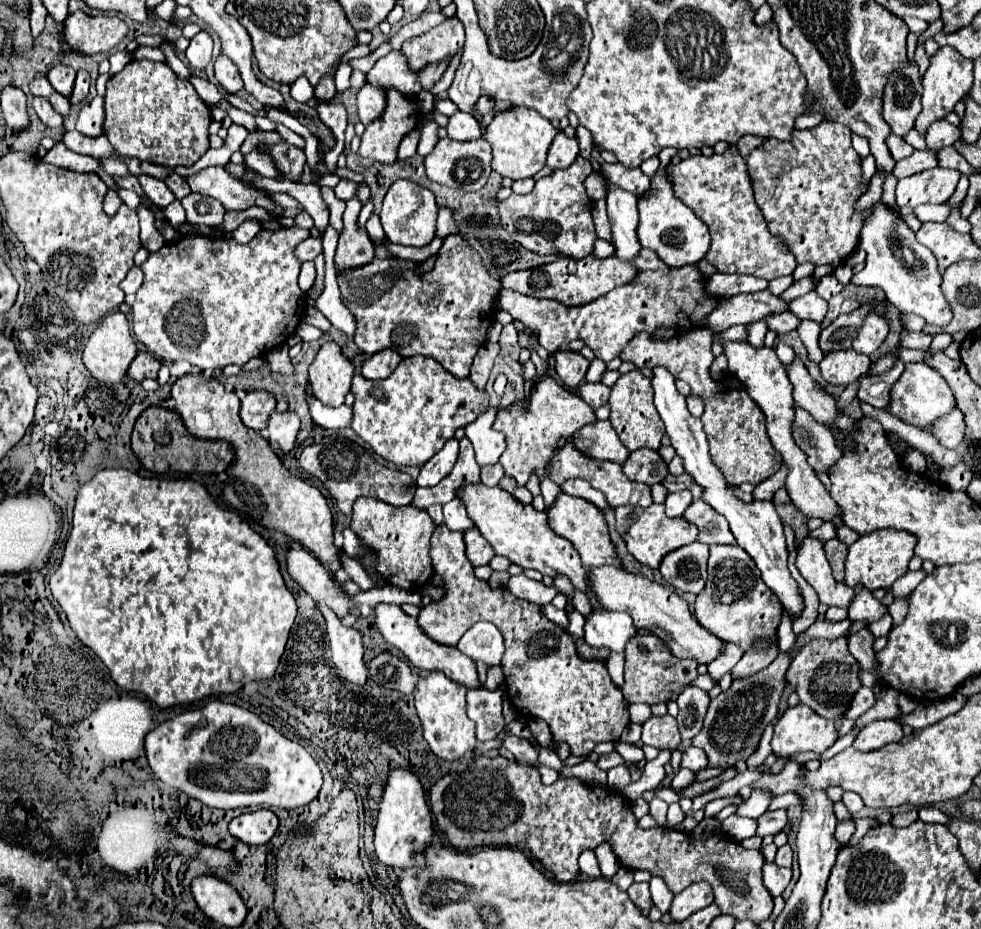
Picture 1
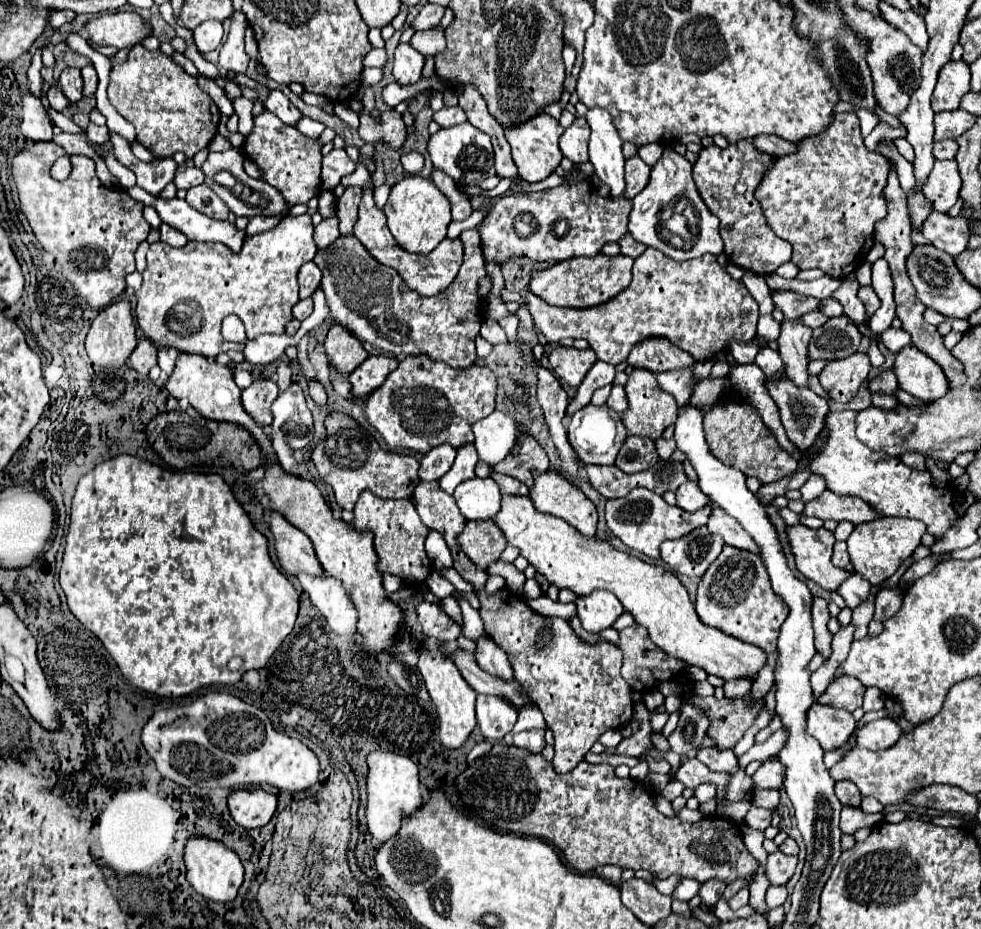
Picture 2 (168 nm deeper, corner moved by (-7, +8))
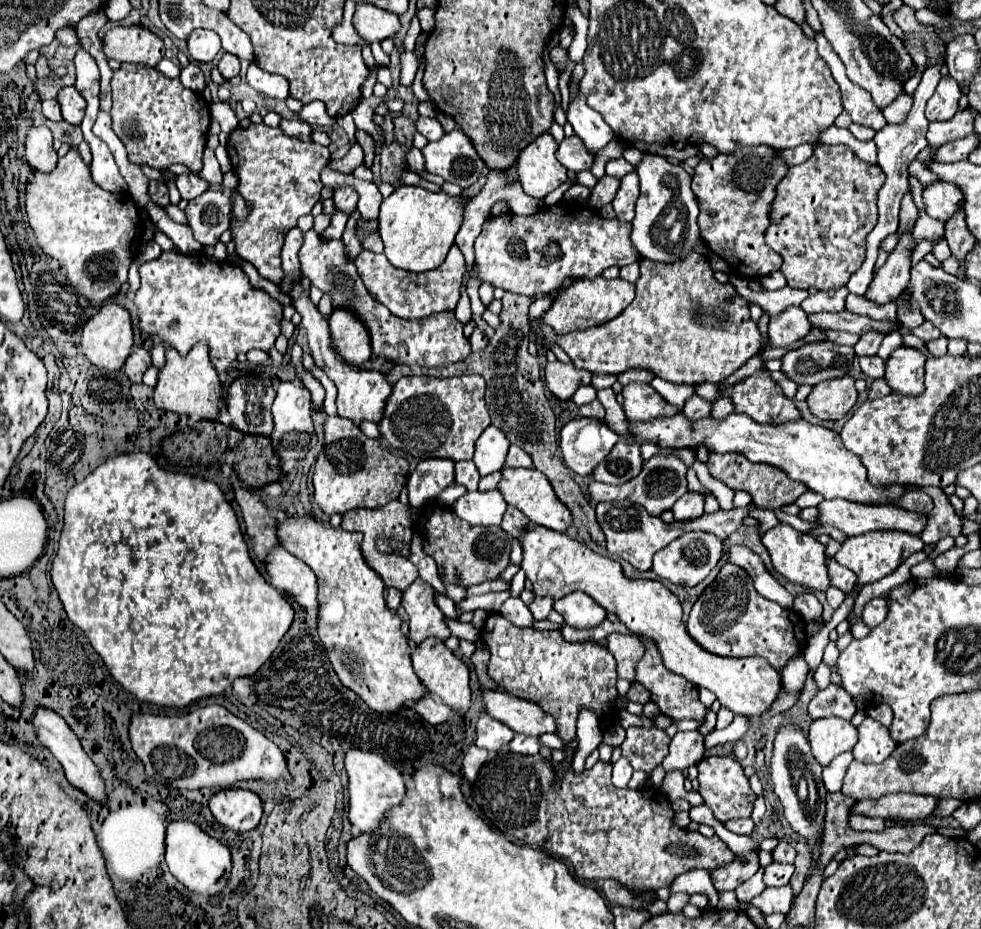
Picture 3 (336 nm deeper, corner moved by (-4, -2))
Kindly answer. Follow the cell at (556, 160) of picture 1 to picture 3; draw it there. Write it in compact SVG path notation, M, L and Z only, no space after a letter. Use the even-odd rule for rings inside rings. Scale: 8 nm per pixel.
M571 135L571 137L565 137L561 143L559 143L559 149L557 149L557 159L563 167L567 167L569 171L587 171L591 169L593 165L593 157L591 153L583 147L583 141L577 137L577 135Z

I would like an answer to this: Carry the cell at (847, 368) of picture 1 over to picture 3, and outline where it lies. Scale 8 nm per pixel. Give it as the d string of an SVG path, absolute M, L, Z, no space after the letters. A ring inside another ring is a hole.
M843 375L839 379L829 379L827 383L819 383L807 397L807 403L819 419L843 419L849 409L857 401L855 379L851 375Z

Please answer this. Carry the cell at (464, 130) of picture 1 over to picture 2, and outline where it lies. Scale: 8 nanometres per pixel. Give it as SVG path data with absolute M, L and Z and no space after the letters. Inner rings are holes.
M442 107L432 115L432 121L436 121L440 127L452 127L466 121L466 115L458 107Z

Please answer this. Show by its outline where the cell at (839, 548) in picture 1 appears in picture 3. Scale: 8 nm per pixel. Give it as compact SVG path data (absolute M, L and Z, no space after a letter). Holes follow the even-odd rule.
M831 559L827 567L829 567L829 579L831 579L831 585L843 589L845 593L849 593L849 591L855 587L857 577L855 577L853 571L849 571L847 567L841 567L835 559Z

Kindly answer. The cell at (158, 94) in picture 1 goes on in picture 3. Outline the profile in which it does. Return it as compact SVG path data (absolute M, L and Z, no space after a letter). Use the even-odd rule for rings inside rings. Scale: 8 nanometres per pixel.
M121 63L111 79L113 89L113 131L125 143L129 161L149 165L159 171L181 163L191 171L201 171L201 157L209 135L211 111L201 93L187 89L179 79L169 79L153 67Z

